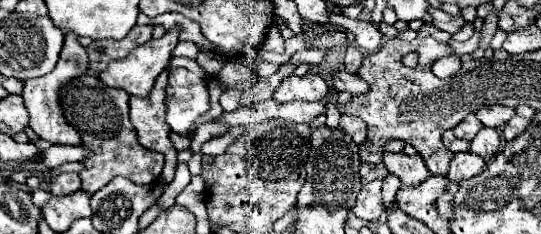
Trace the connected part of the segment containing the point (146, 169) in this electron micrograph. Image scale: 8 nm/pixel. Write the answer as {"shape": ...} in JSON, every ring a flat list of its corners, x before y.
{"shape":[[82,75,62,89,62,109,68,123,82,135,82,143,94,151,92,157,84,159,86,171,80,173,82,191,94,195,118,175,134,183,156,183,156,179,160,179,164,157,138,143,136,131,128,119,128,95,124,91,104,87,94,75]]}

